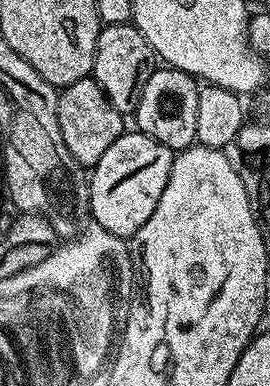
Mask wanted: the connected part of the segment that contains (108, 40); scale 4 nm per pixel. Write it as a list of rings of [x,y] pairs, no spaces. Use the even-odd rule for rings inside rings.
[[[132,22],[106,23],[102,26],[99,41],[95,45],[91,77],[101,86],[111,105],[122,117],[132,116],[136,112],[139,97],[143,97],[143,89],[154,69],[155,56],[151,45],[147,45],[147,37],[143,37],[143,33],[139,33]]]

